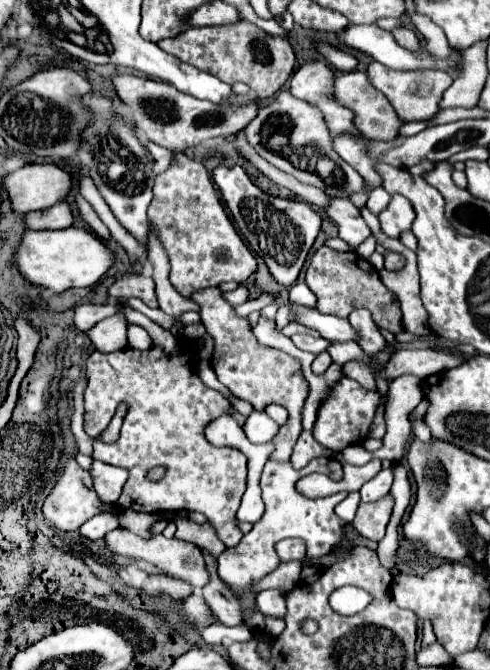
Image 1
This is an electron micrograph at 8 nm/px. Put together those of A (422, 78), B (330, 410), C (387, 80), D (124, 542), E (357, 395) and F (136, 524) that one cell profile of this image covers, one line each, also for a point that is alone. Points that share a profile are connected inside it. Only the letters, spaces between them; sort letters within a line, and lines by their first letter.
A C
B E
D
F

